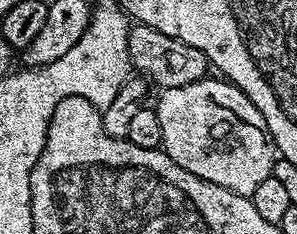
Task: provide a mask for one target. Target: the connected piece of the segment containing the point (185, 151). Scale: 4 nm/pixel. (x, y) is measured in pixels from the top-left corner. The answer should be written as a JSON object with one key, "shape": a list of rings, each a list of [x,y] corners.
{"shape":[[[205,77],[199,79],[197,83],[182,85],[181,87],[169,87],[159,92],[160,100],[154,103],[154,110],[158,117],[158,125],[162,125],[162,150],[164,154],[169,155],[182,169],[194,173],[194,177],[202,177],[214,185],[222,185],[222,189],[230,189],[236,195],[247,195],[251,197],[254,189],[258,189],[258,185],[262,185],[262,181],[272,178],[272,166],[276,164],[278,152],[273,144],[271,135],[268,134],[266,121],[262,117],[262,113],[258,113],[256,106],[234,84],[220,77],[215,77],[216,79],[212,78]]]}

